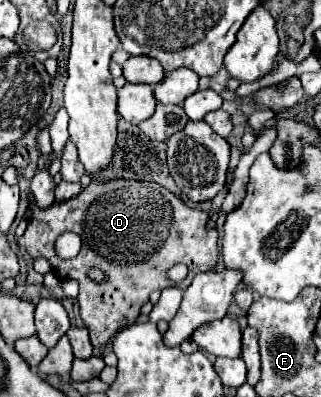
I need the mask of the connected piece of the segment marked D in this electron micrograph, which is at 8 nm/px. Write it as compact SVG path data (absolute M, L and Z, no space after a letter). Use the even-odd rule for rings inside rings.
M92 180L90 186L86 186L78 196L66 200L66 202L56 202L52 208L36 208L36 202L30 198L28 200L30 210L32 210L32 220L28 222L28 228L24 236L20 238L20 246L26 248L26 252L32 258L46 258L52 264L52 272L58 278L74 278L80 282L80 296L78 296L78 306L80 306L80 316L86 328L90 330L90 340L94 348L102 348L120 328L136 322L140 308L148 302L150 292L154 290L164 290L174 286L168 278L166 272L170 266L182 262L188 266L190 274L186 276L184 282L176 284L180 290L186 290L196 276L196 272L210 272L218 264L218 230L208 228L210 214L198 208L192 208L184 204L176 194L166 190L160 184L152 182L140 182L140 180ZM64 232L74 232L82 238L82 250L76 258L62 260L56 250L54 242L60 234ZM90 268L100 268L102 272L108 274L108 280L104 284L94 284L86 272Z

